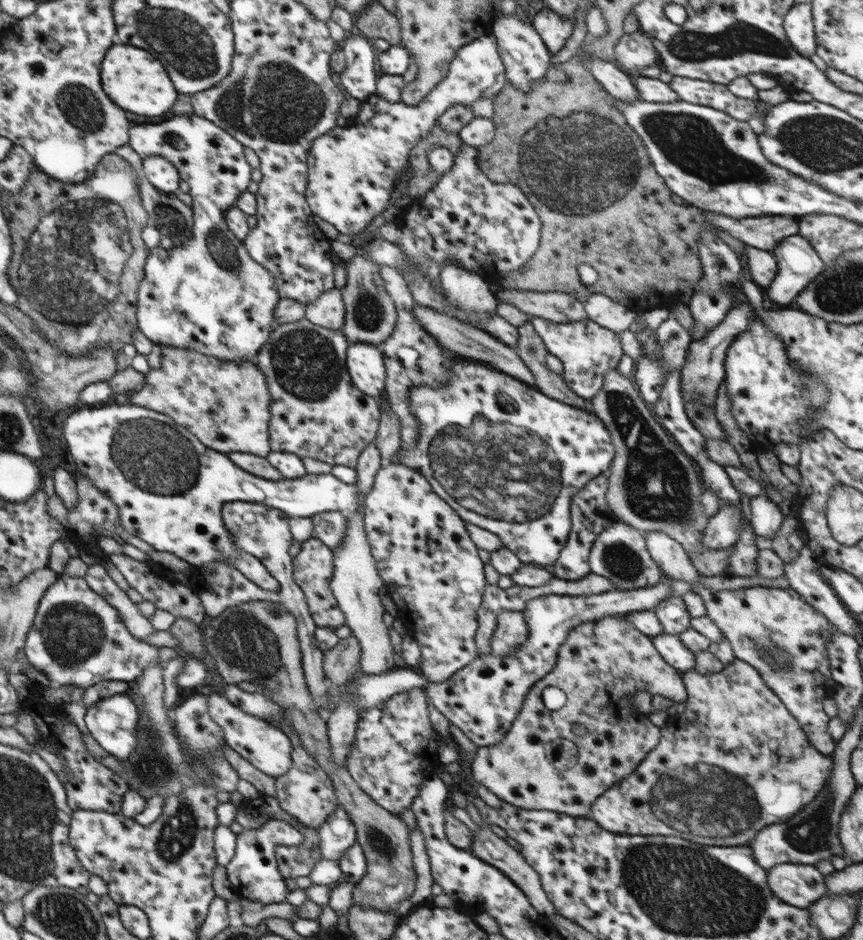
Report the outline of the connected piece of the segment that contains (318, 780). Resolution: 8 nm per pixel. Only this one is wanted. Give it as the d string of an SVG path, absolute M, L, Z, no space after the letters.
M301 745L293 747L291 760L292 767L288 769L288 772L275 778L275 797L284 812L291 814L305 826L318 829L339 804L335 788L326 772L308 754L306 748L302 748Z

